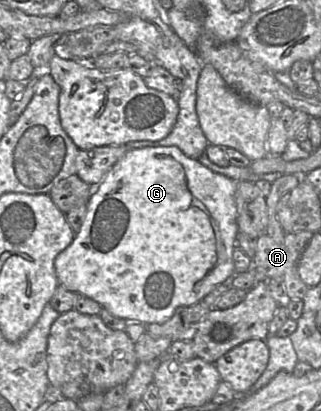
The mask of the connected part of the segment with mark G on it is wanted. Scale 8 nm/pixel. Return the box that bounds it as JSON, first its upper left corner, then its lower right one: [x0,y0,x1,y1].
[54,146,238,325]

